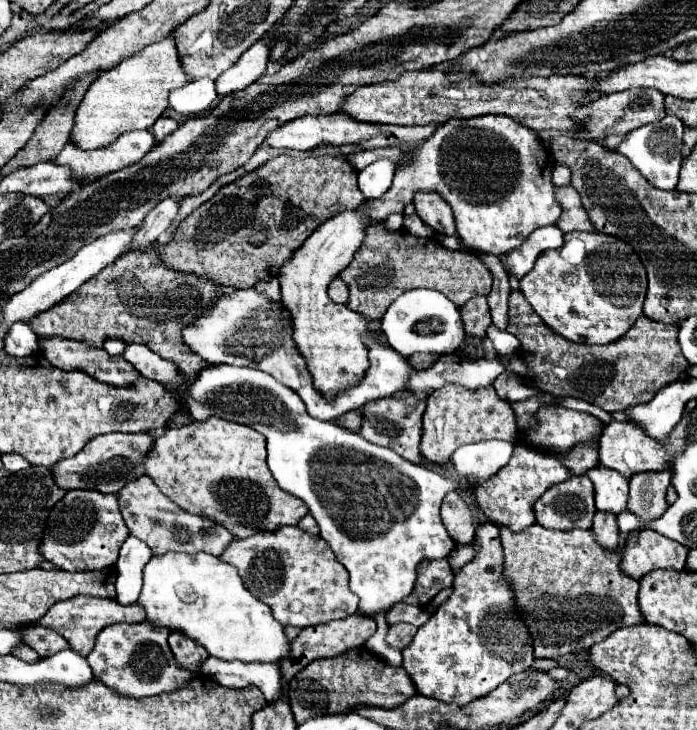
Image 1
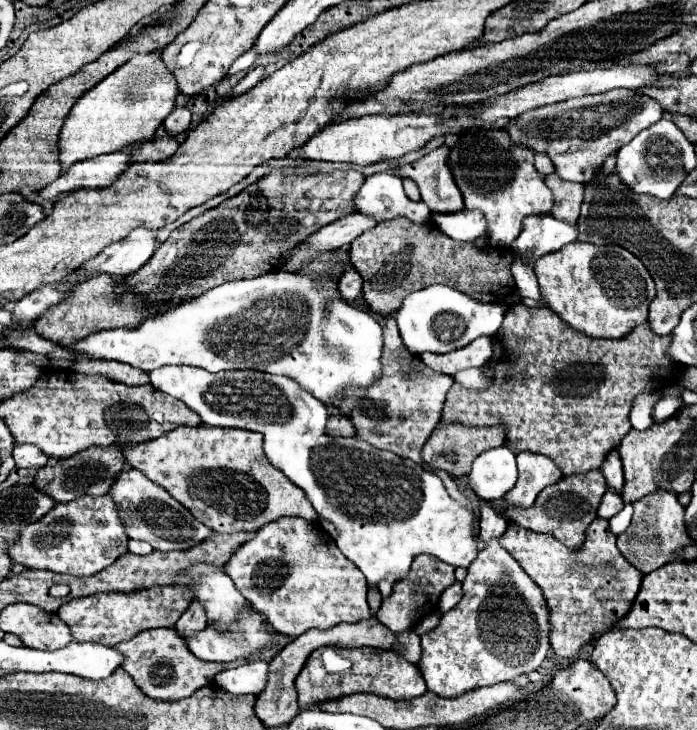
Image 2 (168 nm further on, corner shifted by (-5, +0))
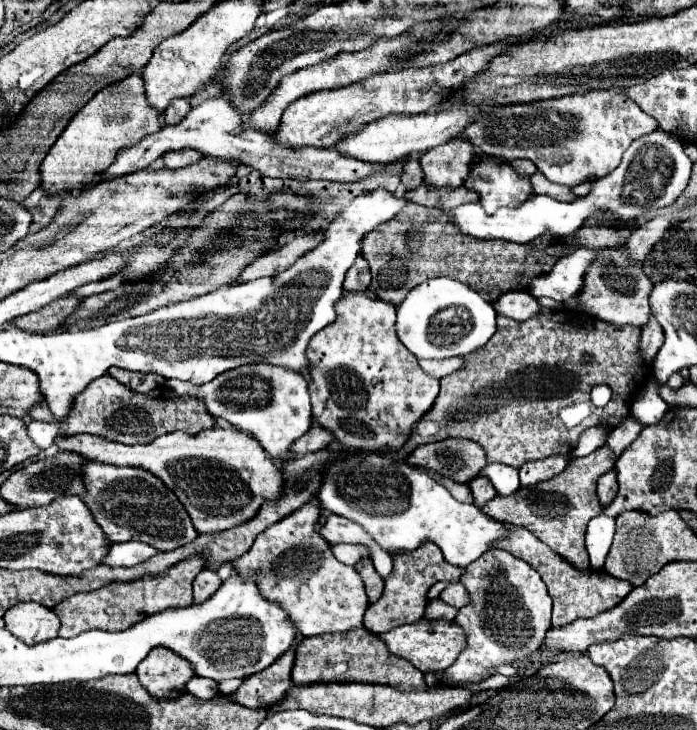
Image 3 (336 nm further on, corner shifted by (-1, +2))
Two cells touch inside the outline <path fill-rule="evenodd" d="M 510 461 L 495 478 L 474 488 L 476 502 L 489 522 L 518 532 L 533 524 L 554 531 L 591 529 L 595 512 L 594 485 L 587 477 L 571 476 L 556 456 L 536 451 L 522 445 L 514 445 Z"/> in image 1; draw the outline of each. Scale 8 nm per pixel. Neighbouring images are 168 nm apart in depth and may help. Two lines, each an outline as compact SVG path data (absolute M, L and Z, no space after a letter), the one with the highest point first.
M521 442L514 446L513 454L507 465L502 467L495 478L485 482L479 488L474 488L474 494L478 507L487 516L489 522L518 532L535 524L533 504L541 498L541 495L549 487L569 479L571 473L559 460L556 460L556 456L533 450L522 445Z
M571 476L569 479L549 487L541 498L533 504L535 524L554 531L572 531L572 529L591 529L595 512L594 485L587 477Z

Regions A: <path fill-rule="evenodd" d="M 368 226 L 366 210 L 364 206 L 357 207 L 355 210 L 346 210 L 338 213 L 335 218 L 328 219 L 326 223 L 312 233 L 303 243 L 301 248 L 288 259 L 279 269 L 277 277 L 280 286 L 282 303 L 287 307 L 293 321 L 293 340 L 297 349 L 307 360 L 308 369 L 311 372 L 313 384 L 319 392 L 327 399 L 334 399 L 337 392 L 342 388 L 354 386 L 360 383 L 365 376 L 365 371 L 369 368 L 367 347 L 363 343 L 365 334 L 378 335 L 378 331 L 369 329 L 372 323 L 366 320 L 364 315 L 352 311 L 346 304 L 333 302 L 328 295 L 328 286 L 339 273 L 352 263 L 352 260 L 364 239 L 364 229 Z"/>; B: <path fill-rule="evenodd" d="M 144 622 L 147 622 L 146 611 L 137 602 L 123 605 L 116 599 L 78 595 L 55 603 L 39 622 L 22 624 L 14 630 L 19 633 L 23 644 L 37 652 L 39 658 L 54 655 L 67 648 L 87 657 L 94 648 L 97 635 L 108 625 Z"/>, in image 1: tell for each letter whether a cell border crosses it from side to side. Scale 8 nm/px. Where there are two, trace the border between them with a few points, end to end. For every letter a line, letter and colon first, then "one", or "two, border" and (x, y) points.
A: one
B: two, border (37, 622), (56, 630), (70, 647)

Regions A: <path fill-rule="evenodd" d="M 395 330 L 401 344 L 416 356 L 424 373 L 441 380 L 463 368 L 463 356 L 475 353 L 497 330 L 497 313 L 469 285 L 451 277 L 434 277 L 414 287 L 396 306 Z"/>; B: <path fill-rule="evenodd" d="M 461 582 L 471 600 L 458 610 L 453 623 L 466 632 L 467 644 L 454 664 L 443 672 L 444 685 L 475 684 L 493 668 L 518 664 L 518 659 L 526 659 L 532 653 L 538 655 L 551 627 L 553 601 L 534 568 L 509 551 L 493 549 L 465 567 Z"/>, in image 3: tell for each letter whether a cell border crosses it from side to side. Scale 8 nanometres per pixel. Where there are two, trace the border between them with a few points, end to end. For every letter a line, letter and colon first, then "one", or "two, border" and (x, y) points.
A: two, border (462, 356), (440, 359), (420, 358), (418, 360)
B: one

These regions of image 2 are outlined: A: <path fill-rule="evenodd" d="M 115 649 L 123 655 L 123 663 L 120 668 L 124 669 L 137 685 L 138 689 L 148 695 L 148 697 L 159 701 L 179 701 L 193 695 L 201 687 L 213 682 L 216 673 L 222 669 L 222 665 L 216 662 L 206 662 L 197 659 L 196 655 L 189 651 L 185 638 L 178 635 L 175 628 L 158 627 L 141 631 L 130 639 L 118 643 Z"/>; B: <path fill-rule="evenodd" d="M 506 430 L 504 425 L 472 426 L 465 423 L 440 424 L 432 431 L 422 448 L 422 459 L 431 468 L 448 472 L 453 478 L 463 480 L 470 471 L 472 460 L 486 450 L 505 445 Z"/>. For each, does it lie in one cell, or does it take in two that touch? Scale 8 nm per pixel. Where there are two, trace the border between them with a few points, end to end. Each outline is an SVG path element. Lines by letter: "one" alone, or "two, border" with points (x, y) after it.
A: one
B: one

